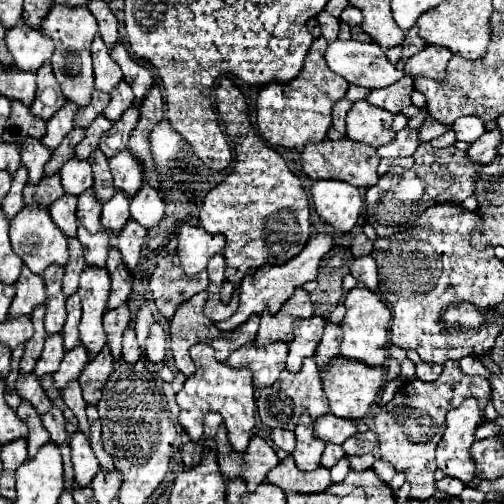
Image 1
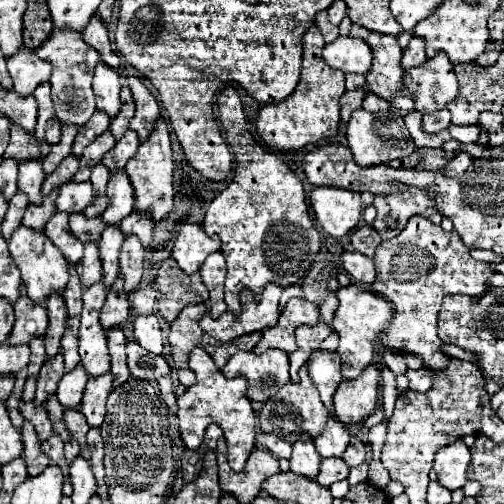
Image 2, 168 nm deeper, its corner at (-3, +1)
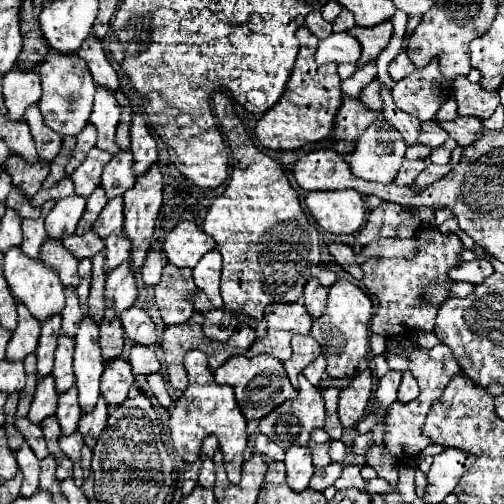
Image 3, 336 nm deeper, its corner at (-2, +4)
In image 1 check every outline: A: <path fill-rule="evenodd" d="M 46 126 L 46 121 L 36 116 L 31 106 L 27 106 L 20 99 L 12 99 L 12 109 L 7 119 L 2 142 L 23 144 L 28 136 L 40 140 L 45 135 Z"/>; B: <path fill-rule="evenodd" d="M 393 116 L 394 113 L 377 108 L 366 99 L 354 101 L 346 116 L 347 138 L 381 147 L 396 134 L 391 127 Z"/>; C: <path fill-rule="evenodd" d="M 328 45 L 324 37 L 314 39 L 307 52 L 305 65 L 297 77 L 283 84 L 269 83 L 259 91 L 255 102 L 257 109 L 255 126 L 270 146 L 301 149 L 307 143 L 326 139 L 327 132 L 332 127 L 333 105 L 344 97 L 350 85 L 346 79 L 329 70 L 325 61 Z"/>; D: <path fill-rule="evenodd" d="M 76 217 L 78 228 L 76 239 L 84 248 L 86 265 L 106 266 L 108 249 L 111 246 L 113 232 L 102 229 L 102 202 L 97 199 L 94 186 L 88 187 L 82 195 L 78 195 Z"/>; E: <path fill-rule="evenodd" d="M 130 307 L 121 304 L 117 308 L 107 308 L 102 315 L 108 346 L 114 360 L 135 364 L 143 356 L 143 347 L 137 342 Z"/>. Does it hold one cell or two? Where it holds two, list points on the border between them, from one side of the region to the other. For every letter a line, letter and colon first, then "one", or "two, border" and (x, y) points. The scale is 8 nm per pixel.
A: one
B: one
C: one
D: two, border (78, 224), (82, 224), (89, 231), (101, 229)
E: two, border (131, 325), (123, 332), (121, 338), (121, 358)

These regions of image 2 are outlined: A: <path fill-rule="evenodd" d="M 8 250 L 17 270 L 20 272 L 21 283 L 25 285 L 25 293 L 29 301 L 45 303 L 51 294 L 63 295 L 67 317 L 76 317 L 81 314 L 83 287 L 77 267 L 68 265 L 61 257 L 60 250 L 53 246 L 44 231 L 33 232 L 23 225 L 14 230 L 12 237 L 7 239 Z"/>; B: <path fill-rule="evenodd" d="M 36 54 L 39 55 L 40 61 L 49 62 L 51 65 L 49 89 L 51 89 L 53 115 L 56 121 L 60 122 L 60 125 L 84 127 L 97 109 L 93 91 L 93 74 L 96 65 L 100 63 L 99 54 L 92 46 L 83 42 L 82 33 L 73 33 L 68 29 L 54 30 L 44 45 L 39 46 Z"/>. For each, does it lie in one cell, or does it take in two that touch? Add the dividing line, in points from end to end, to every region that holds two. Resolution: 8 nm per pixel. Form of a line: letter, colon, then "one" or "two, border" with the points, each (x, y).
A: two, border (69, 265), (68, 278), (62, 292), (63, 294)
B: one

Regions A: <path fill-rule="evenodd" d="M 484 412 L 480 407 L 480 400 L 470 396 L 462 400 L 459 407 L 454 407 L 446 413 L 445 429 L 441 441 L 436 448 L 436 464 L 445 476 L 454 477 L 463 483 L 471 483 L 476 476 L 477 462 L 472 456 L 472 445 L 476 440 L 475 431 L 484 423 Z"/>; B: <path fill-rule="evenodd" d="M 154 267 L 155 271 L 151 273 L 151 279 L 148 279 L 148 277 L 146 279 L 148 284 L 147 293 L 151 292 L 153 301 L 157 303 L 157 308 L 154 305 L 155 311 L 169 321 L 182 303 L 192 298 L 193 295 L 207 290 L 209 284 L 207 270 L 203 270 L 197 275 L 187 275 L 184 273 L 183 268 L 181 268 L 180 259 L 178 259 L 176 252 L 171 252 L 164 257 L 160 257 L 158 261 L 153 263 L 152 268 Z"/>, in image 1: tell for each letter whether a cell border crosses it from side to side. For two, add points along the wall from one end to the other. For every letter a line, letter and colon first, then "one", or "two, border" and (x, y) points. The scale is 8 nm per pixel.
A: one
B: one

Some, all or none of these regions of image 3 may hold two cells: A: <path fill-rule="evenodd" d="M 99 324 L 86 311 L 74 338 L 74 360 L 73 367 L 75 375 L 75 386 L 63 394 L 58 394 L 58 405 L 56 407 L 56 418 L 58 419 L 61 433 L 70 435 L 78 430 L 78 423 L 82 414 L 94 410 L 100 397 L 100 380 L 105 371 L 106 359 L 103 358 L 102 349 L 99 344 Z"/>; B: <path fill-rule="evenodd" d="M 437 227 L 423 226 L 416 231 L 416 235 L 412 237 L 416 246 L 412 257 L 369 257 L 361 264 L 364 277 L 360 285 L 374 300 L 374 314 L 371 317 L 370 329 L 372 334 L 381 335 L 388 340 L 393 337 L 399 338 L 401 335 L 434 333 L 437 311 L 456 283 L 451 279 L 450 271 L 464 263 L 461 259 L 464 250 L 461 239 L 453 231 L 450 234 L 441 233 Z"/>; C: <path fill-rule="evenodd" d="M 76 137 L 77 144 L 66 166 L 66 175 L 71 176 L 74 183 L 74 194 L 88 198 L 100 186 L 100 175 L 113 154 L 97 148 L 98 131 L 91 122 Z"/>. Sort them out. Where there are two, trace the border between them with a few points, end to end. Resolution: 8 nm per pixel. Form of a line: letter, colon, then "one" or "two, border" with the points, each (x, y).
A: two, border (75, 385), (75, 389), (78, 392), (78, 405), (84, 412)
B: one
C: two, border (96, 146), (93, 146), (88, 151), (84, 159), (71, 172), (71, 175)

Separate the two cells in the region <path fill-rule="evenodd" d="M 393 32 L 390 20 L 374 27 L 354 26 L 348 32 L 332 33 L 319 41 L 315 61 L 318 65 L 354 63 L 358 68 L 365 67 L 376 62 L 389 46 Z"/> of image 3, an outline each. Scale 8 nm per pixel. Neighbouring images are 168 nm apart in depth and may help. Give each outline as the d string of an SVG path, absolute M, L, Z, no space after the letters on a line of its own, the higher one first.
M384 21L374 27L354 26L348 31L355 39L359 40L362 48L362 55L357 64L358 68L365 67L367 64L376 62L379 54L389 46L394 28L390 21Z
M348 32L332 33L326 39L321 39L315 53L318 65L343 63L358 63L362 55L359 40Z

